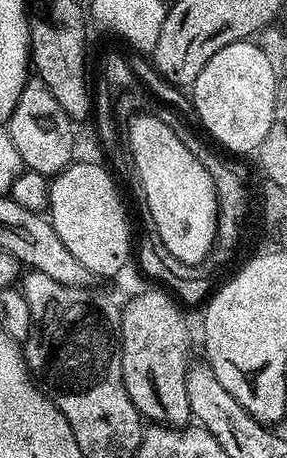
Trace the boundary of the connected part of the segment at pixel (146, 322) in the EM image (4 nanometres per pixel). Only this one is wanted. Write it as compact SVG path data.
M148 288L141 295L134 295L123 303L120 311L120 359L122 360L122 380L126 384L126 392L130 396L130 400L134 404L134 408L139 412L141 419L147 420L152 424L167 424L173 428L184 428L189 425L192 418L192 409L190 408L190 396L186 392L186 384L188 383L188 367L190 359L188 359L188 322L184 319L182 311L176 307L177 299L171 293L165 292L163 289Z

